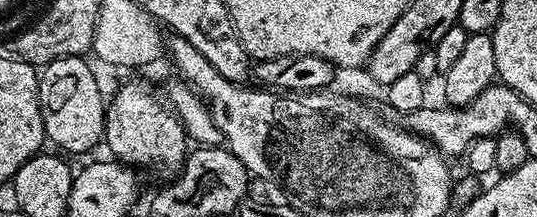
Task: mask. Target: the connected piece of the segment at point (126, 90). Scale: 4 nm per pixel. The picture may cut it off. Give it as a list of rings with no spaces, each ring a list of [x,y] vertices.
[[[126,81],[114,93],[114,98],[109,98],[106,107],[106,131],[104,134],[105,148],[110,148],[109,156],[123,165],[139,167],[138,165],[151,165],[158,173],[174,175],[186,164],[188,156],[188,138],[186,128],[180,123],[178,116],[162,100],[152,93],[151,87],[144,81]]]

